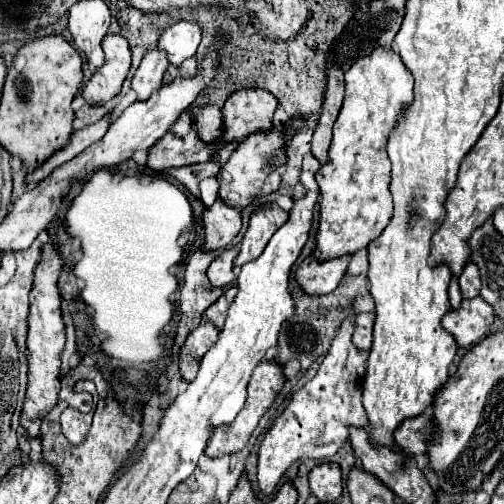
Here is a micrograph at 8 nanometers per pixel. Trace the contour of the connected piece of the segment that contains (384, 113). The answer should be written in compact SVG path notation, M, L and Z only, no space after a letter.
M376 46L370 54L360 56L344 78L346 98L334 122L330 162L316 172L322 196L316 256L322 260L356 254L378 238L390 222L392 162L386 146L402 110L414 100L414 76L394 48Z

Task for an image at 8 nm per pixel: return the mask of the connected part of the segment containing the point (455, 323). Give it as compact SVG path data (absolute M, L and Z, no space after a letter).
M476 296L472 300L464 300L458 310L450 310L444 316L442 326L460 346L474 346L488 336L494 318L494 308Z

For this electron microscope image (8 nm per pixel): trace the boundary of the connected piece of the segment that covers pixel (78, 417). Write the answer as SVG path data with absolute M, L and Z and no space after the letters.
M72 406L64 408L62 414L60 414L60 424L62 424L62 434L72 444L80 444L84 442L88 430L90 430L90 424L92 424L94 411L84 414Z

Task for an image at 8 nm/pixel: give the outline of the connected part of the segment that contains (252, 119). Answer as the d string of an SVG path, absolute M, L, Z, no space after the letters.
M244 88L234 92L224 108L222 108L222 116L224 116L224 136L222 136L222 144L226 142L240 142L244 138L248 138L254 132L266 132L274 126L274 112L278 110L278 98L270 96L268 90L262 88Z

